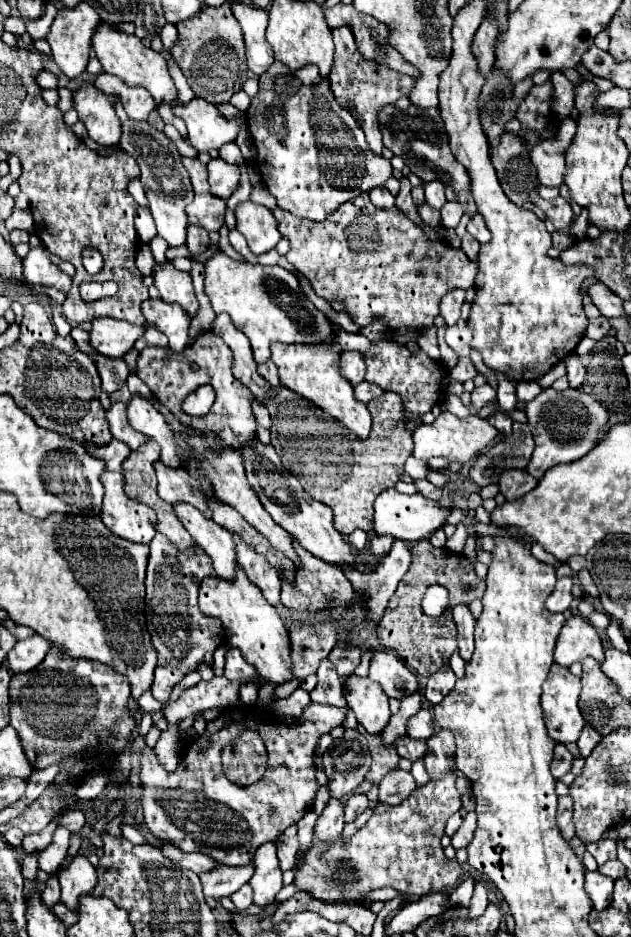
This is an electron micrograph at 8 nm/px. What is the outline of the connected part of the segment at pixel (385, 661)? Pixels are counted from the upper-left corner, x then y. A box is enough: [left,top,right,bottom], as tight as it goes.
[370,652,418,700]

